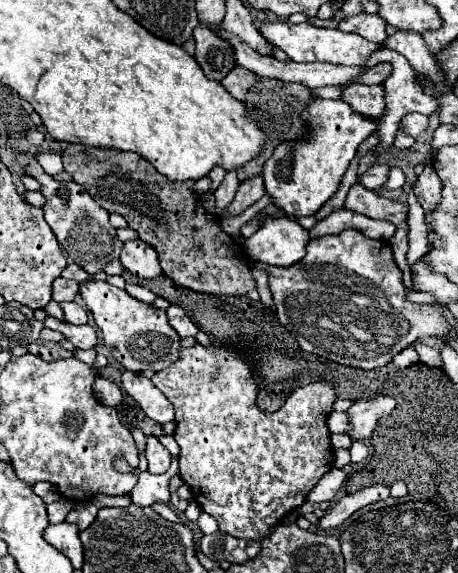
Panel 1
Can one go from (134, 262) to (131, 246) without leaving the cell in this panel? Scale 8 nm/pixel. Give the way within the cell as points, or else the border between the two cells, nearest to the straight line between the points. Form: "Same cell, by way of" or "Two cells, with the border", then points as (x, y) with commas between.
Same cell, by way of (137, 254)

